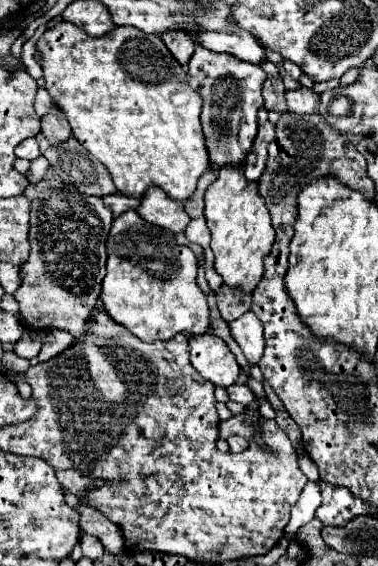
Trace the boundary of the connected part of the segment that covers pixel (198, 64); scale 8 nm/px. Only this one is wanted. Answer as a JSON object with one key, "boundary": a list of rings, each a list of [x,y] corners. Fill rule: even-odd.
{"boundary":[[[195,45],[195,53],[189,61],[189,85],[197,89],[203,97],[203,133],[207,139],[211,167],[221,165],[241,165],[251,149],[257,135],[257,111],[263,107],[263,97],[253,91],[253,81],[249,75],[249,65],[241,63],[243,69],[237,73],[235,63],[241,63],[229,53],[215,53],[203,45]],[[249,75],[249,79],[247,79]]]}

